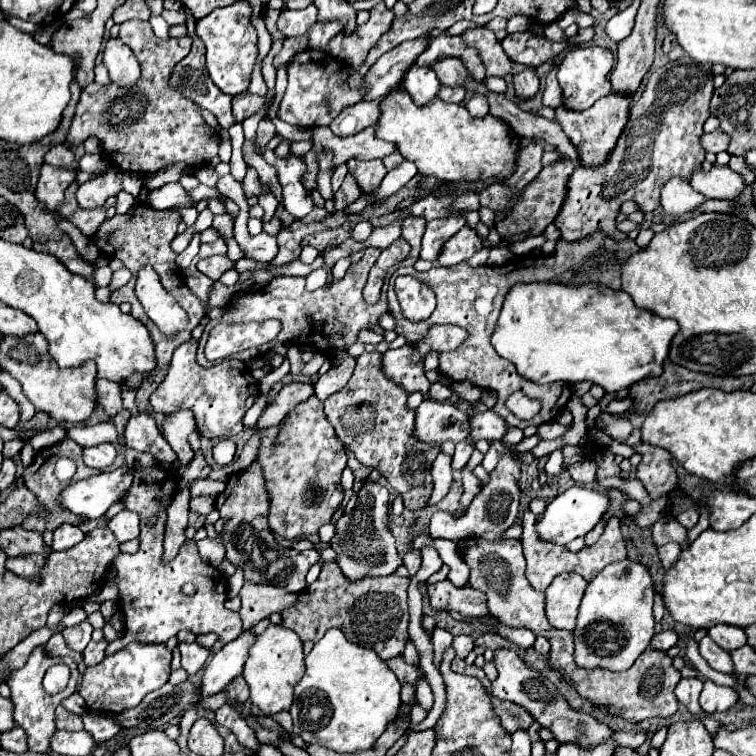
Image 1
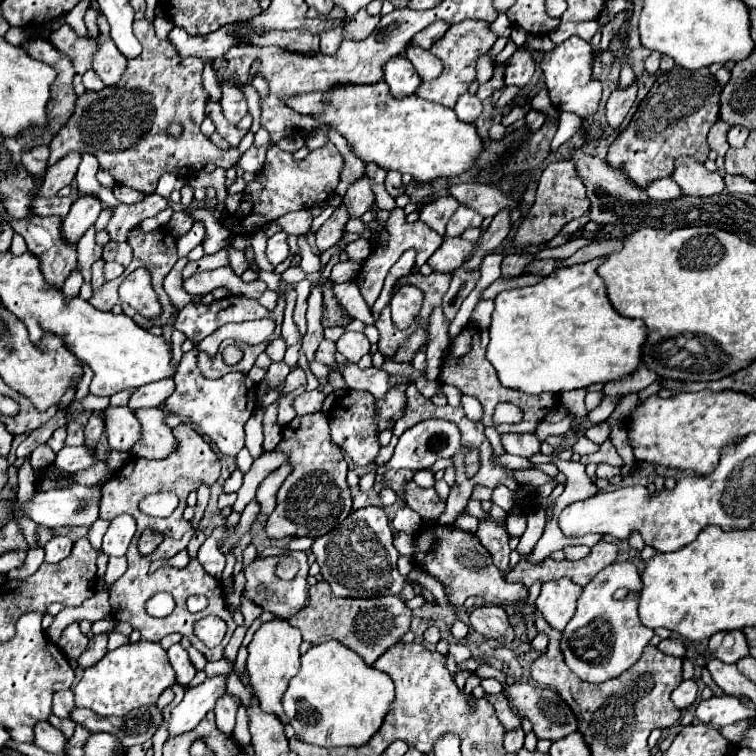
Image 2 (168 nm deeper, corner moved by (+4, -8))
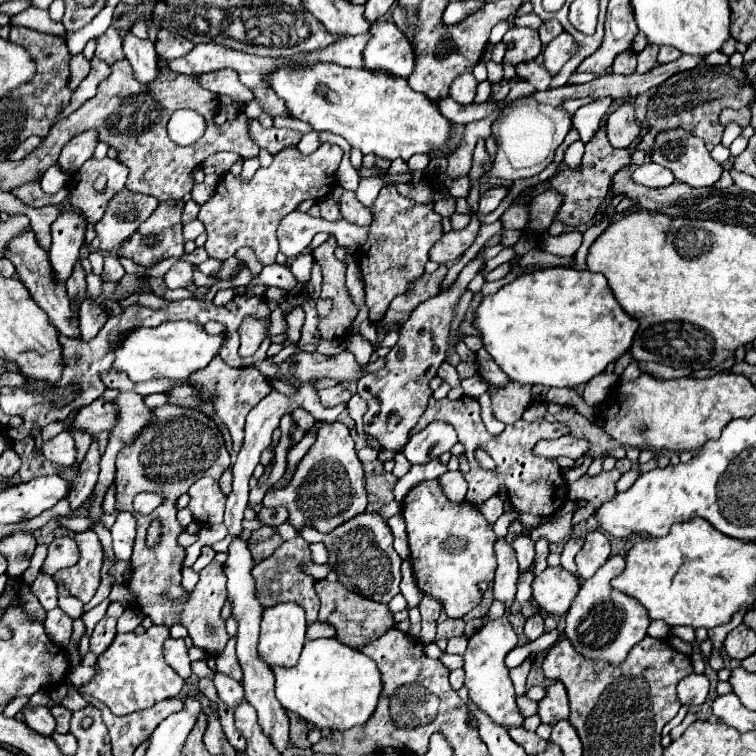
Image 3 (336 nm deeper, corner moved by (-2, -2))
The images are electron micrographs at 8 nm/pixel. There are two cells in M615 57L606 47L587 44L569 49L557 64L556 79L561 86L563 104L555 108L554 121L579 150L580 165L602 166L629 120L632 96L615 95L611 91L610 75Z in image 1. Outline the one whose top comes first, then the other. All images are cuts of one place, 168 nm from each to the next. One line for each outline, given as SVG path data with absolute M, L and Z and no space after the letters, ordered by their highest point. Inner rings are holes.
M587 44L569 49L563 61L557 64L556 79L561 86L563 104L572 111L585 111L611 91L610 75L615 57L606 47Z
M609 93L585 111L572 111L564 105L555 108L554 121L559 123L567 138L572 141L576 150L579 150L581 166L602 166L602 163L610 158L611 150L614 150L615 144L618 143L619 136L622 135L627 120L629 120L631 100L632 96Z

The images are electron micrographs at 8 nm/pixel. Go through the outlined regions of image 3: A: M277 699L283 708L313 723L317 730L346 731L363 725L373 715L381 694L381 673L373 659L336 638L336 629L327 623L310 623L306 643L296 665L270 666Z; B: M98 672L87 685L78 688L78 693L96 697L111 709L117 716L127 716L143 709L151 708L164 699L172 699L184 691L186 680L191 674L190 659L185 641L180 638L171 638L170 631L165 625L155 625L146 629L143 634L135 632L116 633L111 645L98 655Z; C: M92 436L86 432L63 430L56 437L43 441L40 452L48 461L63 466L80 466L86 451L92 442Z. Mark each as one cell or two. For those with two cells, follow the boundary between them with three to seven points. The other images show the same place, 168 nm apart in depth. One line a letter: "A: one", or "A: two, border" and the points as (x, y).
A: two, border (335, 638), (320, 637), (306, 640)
B: two, border (169, 635), (161, 646), (161, 658), (184, 679)
C: two, border (72, 432), (71, 436), (75, 449), (75, 459), (73, 462), (75, 464)

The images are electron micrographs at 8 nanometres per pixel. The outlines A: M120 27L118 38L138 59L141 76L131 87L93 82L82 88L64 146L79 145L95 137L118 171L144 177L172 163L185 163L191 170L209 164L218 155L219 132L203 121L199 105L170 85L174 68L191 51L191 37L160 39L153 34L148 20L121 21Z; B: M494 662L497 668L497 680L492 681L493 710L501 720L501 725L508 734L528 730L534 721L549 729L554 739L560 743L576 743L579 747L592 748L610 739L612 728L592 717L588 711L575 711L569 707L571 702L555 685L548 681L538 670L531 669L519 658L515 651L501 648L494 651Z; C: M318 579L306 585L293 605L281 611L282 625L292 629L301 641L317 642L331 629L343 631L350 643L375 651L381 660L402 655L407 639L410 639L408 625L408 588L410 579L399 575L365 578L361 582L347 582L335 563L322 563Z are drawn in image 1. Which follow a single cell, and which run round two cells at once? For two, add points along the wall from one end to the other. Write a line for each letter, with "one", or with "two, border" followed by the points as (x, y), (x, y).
A: one
B: two, border (492, 697), (510, 700), (520, 705), (535, 720)
C: one

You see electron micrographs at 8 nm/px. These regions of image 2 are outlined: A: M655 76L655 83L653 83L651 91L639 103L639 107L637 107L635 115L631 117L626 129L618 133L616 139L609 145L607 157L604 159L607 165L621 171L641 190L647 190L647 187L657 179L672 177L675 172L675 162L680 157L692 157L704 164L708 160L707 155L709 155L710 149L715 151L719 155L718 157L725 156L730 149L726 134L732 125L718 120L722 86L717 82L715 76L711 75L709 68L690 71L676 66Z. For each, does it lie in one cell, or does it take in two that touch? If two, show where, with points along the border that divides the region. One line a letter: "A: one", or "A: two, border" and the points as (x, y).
A: two, border (717, 119), (710, 127), (706, 137), (707, 145), (710, 148)

